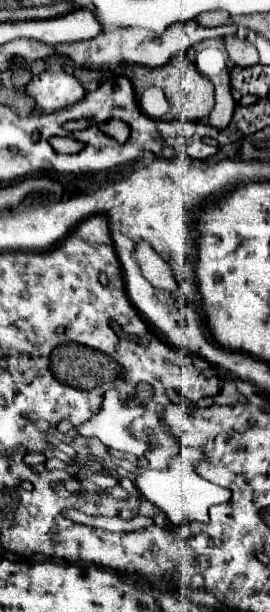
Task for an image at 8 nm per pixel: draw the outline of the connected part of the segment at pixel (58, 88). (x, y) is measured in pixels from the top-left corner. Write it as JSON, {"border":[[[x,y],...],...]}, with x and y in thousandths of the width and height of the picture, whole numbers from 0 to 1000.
{"border":[[[159,116],[130,123],[93,145],[137,165],[159,185],[256,175],[315,158],[307,139],[241,116]]]}

